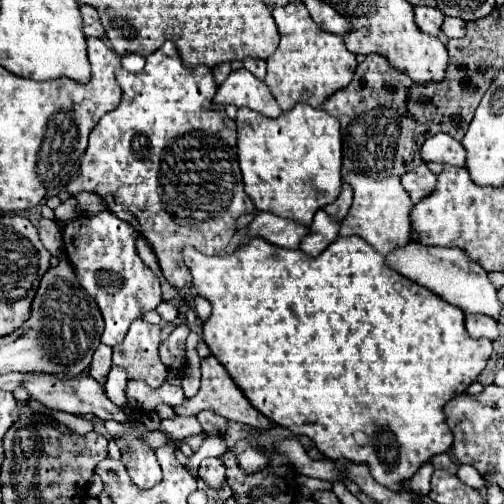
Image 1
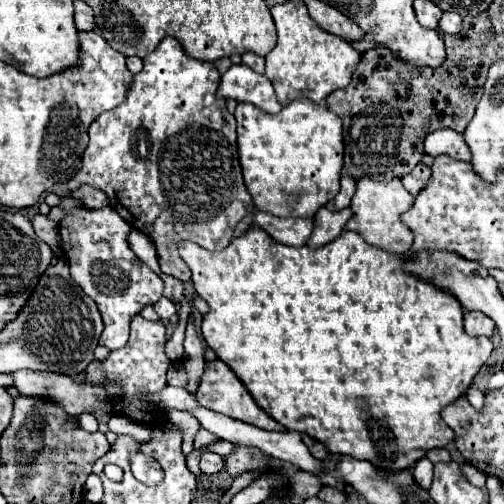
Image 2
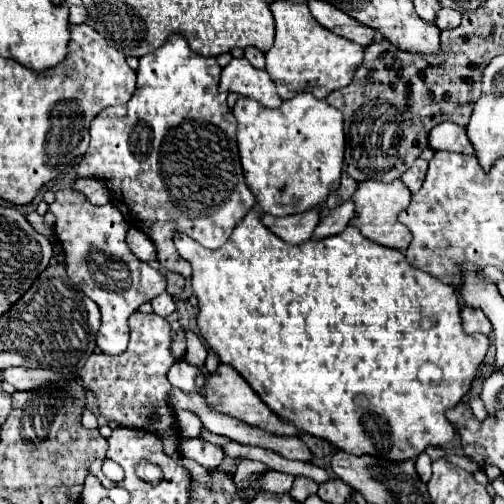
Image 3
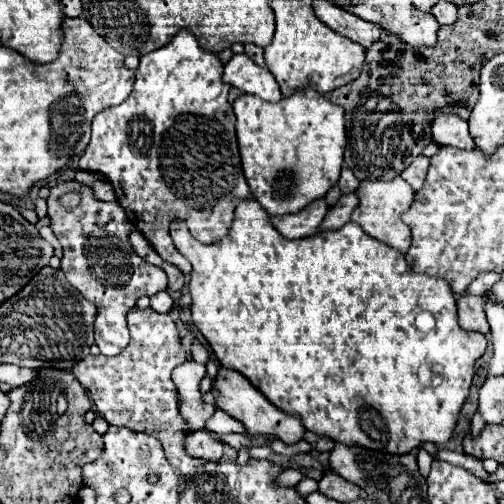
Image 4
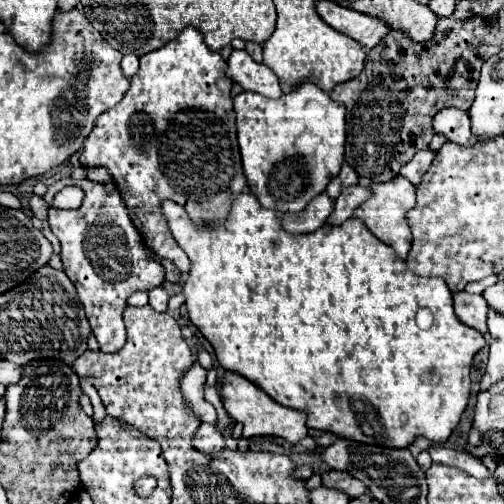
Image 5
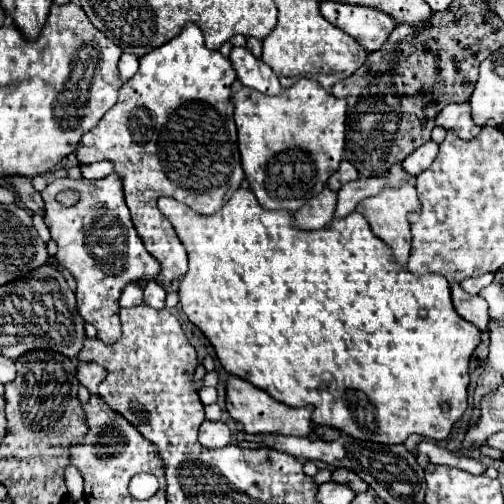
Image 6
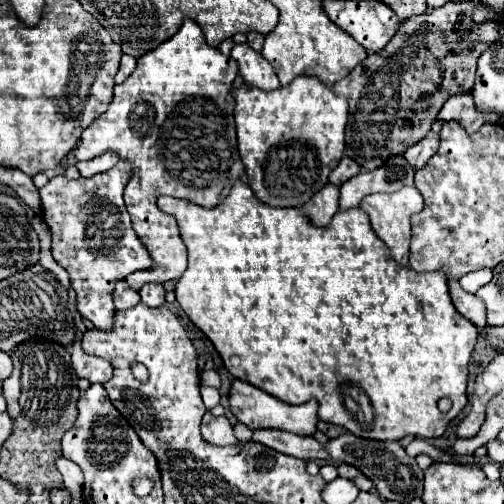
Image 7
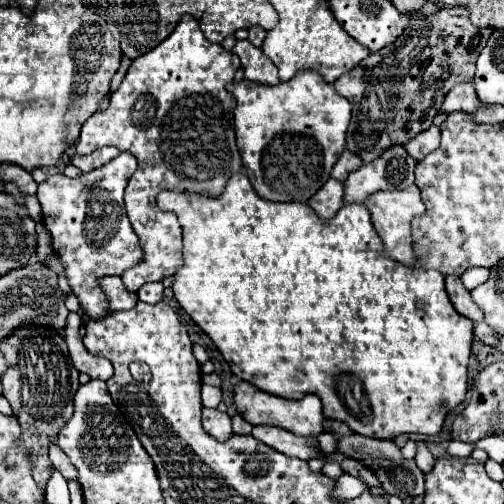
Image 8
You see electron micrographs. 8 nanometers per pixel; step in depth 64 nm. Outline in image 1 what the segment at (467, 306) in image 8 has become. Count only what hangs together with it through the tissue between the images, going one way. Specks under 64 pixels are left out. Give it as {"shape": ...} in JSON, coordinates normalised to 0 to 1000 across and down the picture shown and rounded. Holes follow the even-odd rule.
{"shape":[[[925,623],[925,655],[937,671],[988,671],[988,643],[980,631],[968,631],[960,623]]]}

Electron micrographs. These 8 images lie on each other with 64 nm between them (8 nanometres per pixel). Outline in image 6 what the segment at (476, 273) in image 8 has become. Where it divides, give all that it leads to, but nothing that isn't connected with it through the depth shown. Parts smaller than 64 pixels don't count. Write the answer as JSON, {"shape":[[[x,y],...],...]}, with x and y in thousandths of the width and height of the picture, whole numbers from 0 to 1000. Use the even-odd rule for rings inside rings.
{"shape":[[[964,540],[964,544],[952,544],[952,548],[933,548],[933,552],[925,552],[913,567],[925,575],[925,579],[933,579],[933,583],[948,583],[960,567],[968,567],[972,560],[980,556],[980,544],[976,540]]]}

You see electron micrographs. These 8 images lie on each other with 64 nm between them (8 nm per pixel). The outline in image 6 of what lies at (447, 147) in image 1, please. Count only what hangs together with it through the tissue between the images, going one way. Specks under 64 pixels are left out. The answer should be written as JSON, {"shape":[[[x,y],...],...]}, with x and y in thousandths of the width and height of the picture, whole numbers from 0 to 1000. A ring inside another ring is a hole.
{"shape":[[[929,202],[885,206],[877,214],[877,222],[865,230],[865,246],[885,254],[885,258],[909,262],[909,270],[921,274],[921,278],[933,278],[933,274],[948,270],[952,258],[956,258],[948,246],[940,246]]]}

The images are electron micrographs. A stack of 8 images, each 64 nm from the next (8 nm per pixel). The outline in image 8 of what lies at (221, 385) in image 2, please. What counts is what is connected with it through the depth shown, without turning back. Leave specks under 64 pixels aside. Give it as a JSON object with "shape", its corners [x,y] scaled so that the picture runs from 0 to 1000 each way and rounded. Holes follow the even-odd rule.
{"shape":[[[476,758],[464,774],[464,802],[468,802],[468,813],[496,841],[552,845],[552,849],[563,849],[563,853],[587,861],[587,865],[603,865],[603,869],[631,869],[643,857],[647,825],[639,817],[639,798],[627,782],[607,782],[599,794],[571,794],[571,790],[556,790],[556,786],[508,774],[492,758]]]}

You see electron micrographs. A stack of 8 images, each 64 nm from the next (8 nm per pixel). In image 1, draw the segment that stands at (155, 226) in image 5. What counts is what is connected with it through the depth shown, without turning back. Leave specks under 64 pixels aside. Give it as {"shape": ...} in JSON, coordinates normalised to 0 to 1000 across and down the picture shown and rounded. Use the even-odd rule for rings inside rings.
{"shape":[[[329,79],[321,95],[290,111],[282,143],[258,147],[238,135],[230,159],[242,171],[242,202],[226,222],[206,226],[179,262],[179,286],[163,310],[159,349],[135,365],[135,381],[139,389],[163,377],[198,385],[210,397],[214,417],[254,440],[302,484],[325,552],[361,575],[377,560],[377,536],[361,520],[361,492],[377,484],[405,504],[437,504],[468,460],[468,437],[480,425],[500,425],[508,417],[484,381],[468,313],[468,246],[425,206],[433,171],[421,139],[409,131],[373,135],[341,79]]]}

